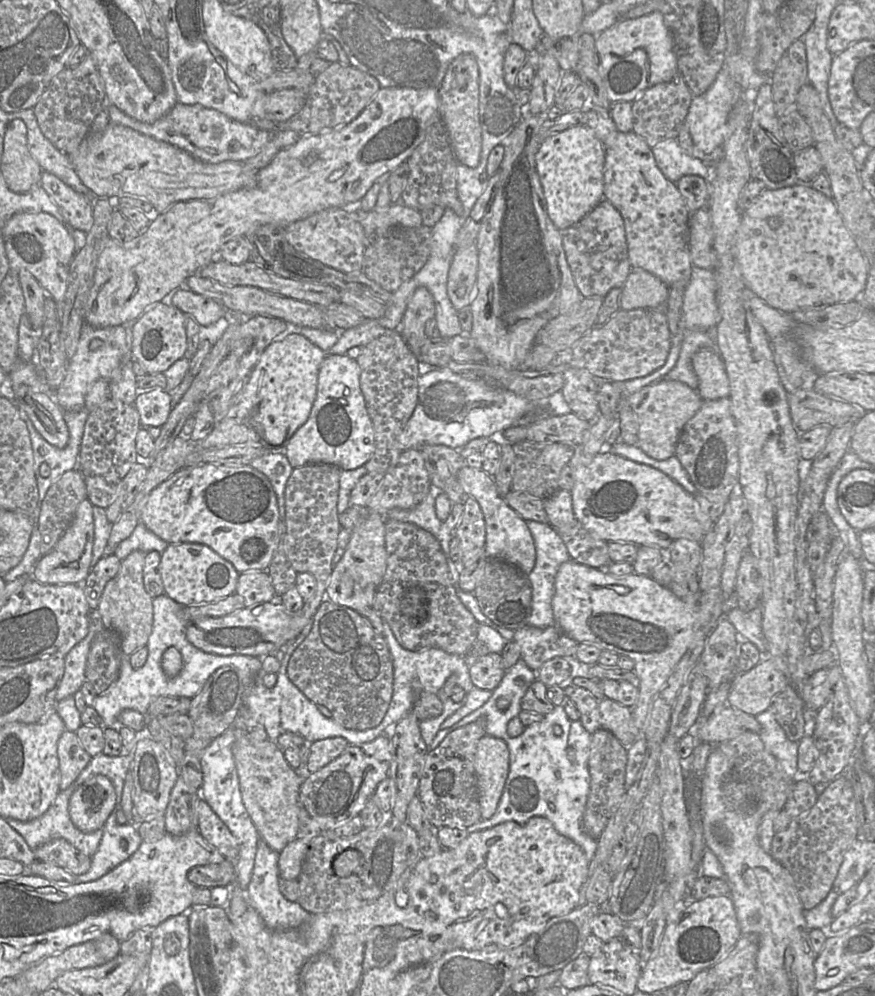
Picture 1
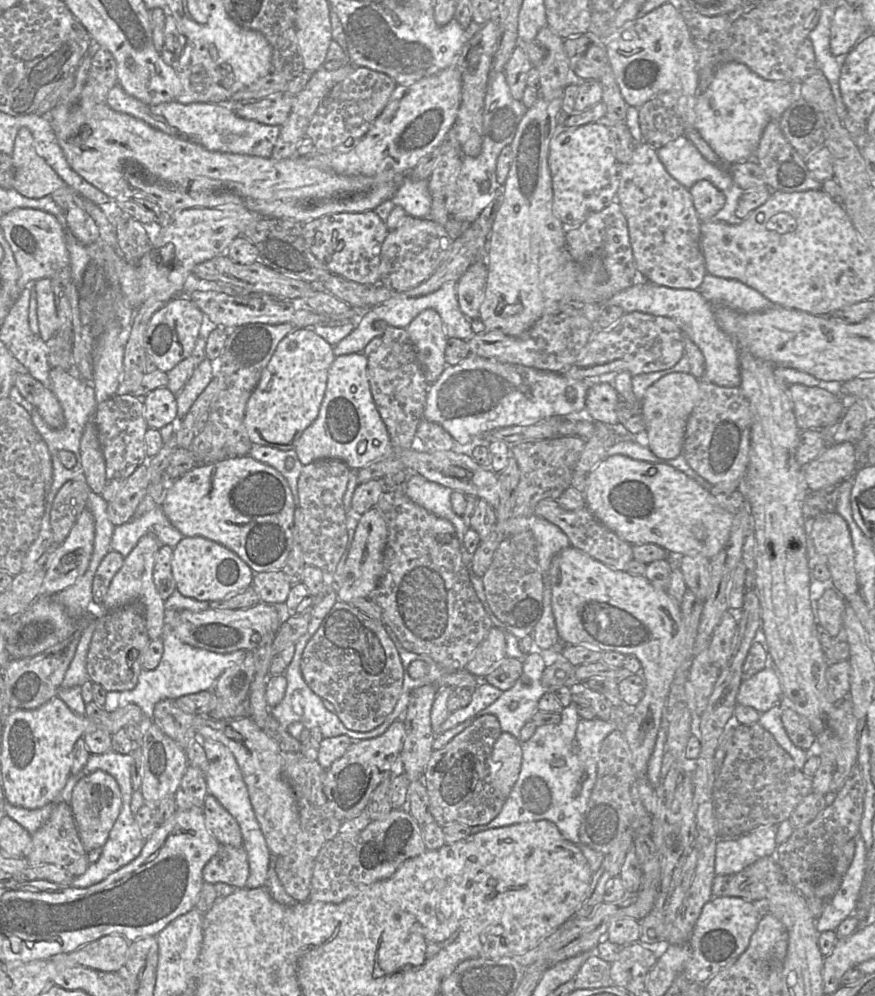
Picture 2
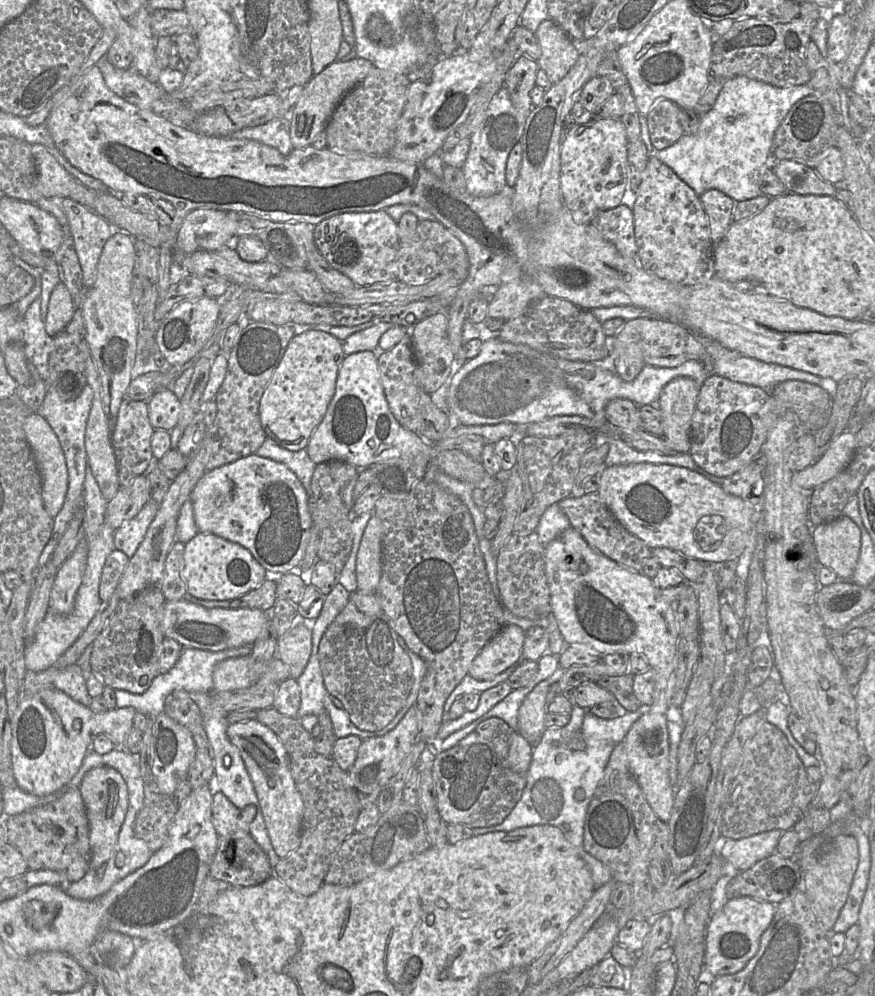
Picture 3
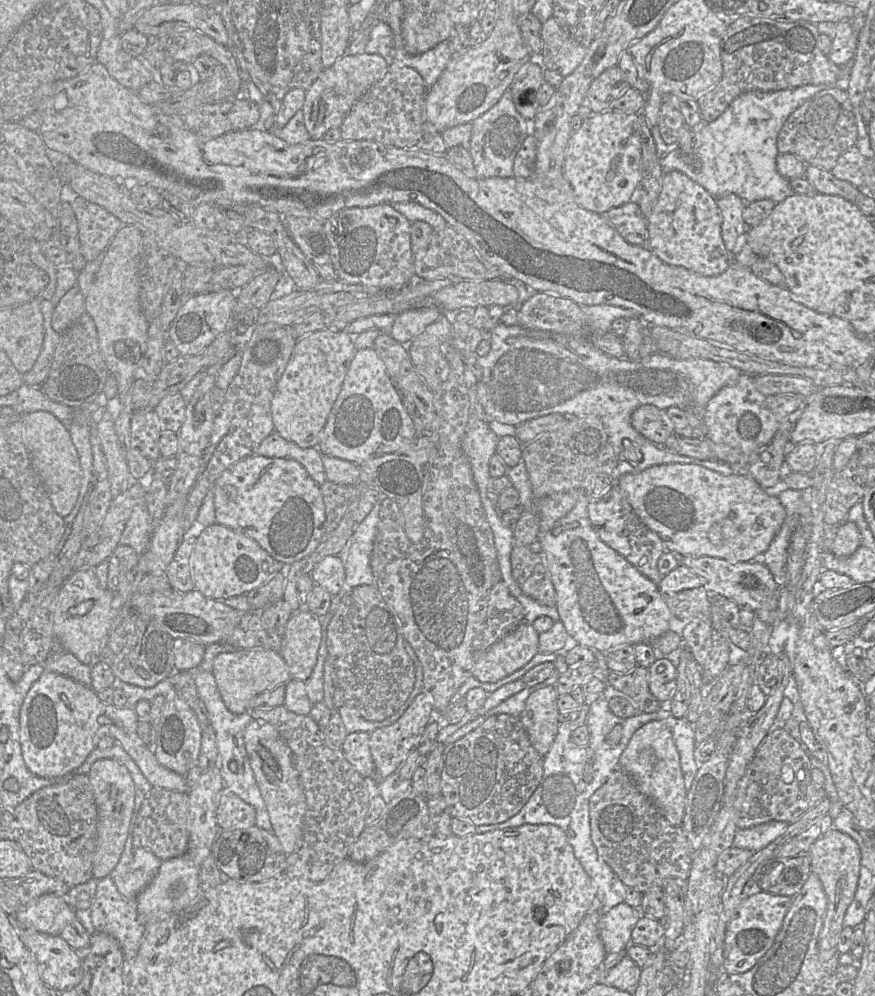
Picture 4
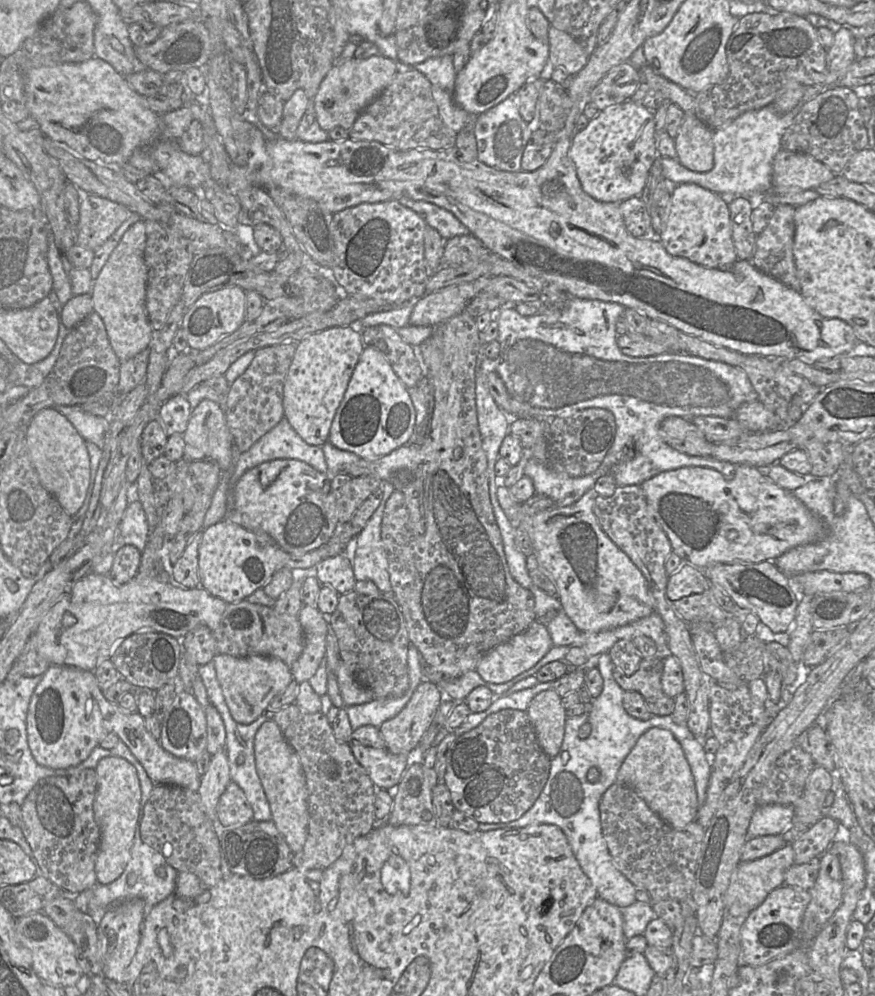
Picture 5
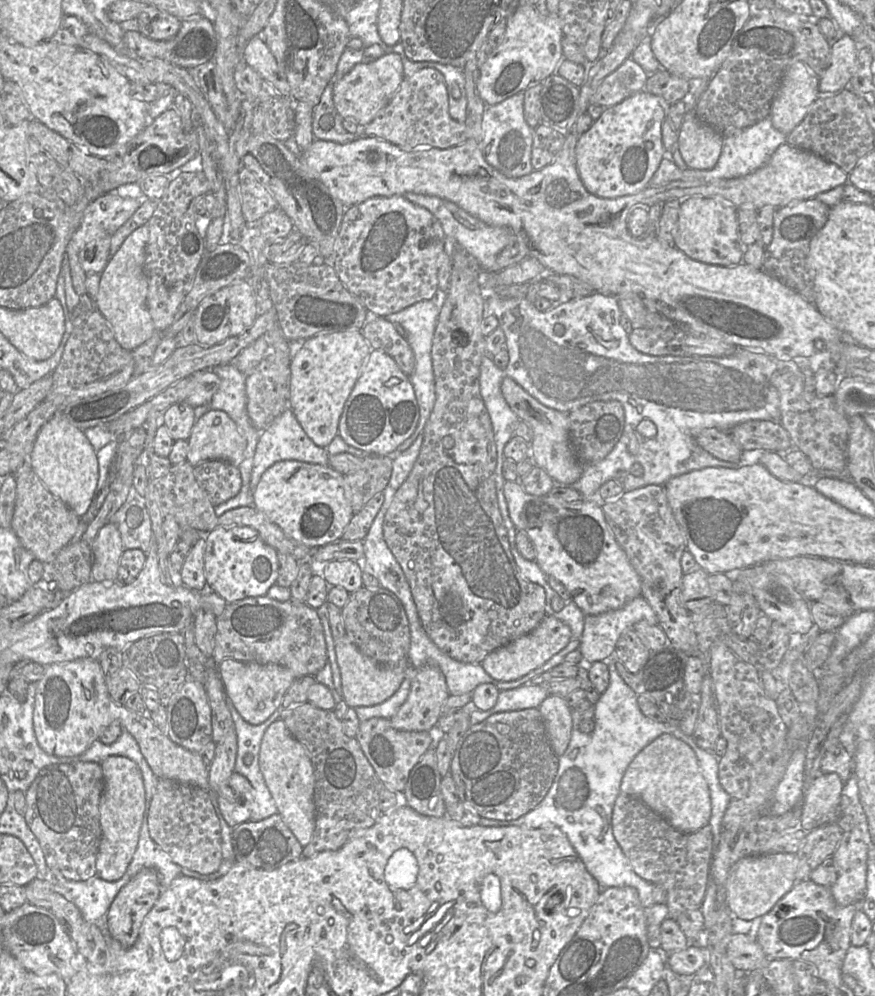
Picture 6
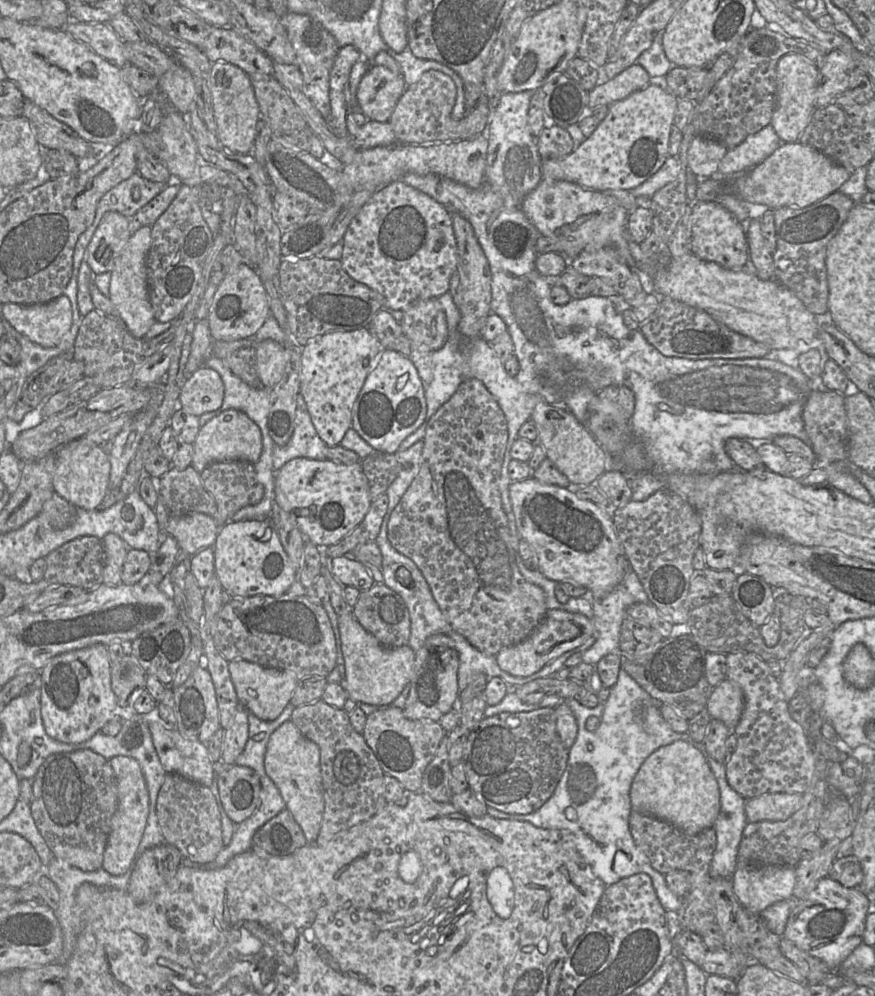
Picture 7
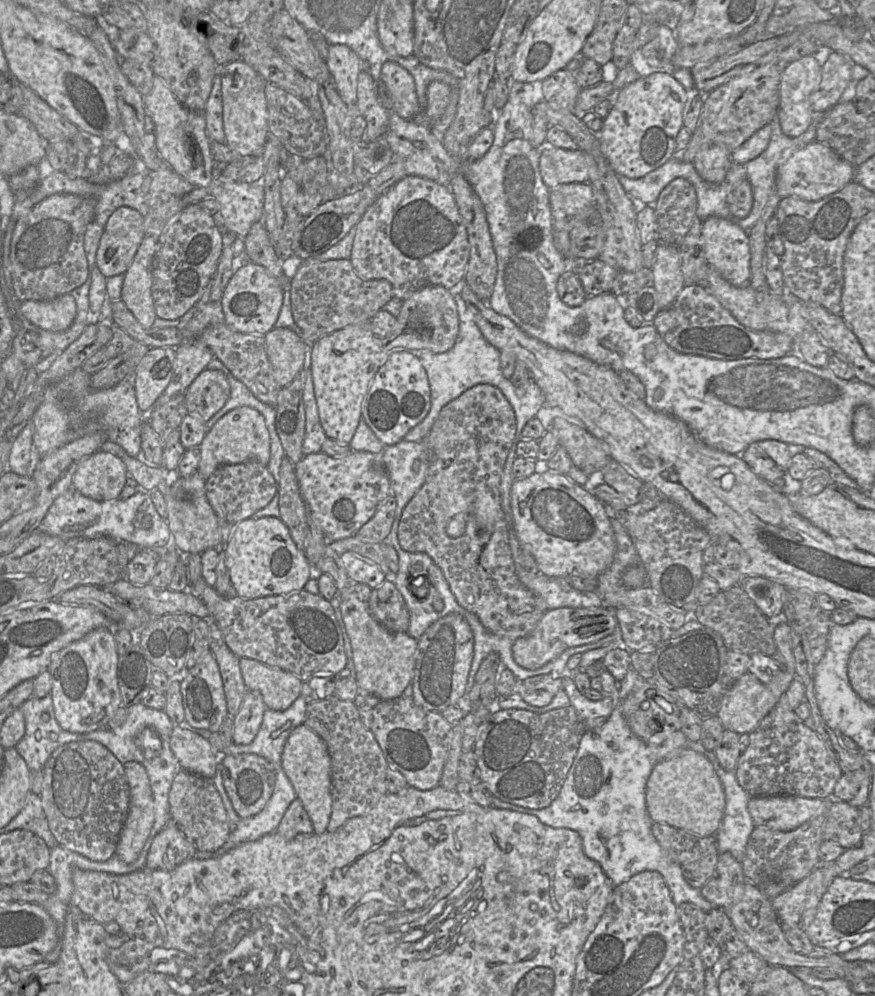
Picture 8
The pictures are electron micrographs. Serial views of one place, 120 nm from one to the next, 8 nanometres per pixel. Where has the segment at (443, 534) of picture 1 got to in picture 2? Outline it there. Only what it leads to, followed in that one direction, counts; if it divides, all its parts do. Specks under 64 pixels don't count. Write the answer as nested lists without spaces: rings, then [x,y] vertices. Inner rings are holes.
[[[410,472],[404,484],[404,492],[413,502],[453,524],[462,543],[465,532],[470,529],[469,517],[460,517],[452,510],[450,501],[452,491],[414,472]]]

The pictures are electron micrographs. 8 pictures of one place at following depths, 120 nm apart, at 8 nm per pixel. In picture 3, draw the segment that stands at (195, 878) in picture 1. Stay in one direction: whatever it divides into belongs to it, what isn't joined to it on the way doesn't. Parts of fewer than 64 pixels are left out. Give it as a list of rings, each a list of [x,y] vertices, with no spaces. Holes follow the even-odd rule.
[[[237,832],[232,835],[219,836],[217,850],[211,863],[209,875],[214,879],[225,881],[232,887],[256,886],[274,875],[269,858],[249,832]]]

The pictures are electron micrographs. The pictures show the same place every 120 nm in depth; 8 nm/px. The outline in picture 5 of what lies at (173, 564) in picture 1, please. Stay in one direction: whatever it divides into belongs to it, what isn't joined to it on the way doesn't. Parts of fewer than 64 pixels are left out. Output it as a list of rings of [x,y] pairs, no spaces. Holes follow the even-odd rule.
[[[222,520],[204,529],[201,533],[201,541],[198,548],[198,576],[199,586],[204,588],[214,597],[220,598],[227,604],[238,603],[246,600],[256,590],[263,588],[272,575],[279,569],[310,569],[320,561],[339,555],[346,547],[338,544],[326,543],[325,545],[302,555],[291,555],[283,551],[279,546],[264,546],[256,539],[254,533],[241,525]]]

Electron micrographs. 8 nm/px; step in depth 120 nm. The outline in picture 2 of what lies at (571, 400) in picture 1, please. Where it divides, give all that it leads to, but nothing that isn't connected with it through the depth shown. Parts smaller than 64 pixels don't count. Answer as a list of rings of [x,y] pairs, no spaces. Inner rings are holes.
[[[591,384],[587,391],[584,413],[597,423],[617,424],[616,405],[618,400],[619,395],[611,384]]]

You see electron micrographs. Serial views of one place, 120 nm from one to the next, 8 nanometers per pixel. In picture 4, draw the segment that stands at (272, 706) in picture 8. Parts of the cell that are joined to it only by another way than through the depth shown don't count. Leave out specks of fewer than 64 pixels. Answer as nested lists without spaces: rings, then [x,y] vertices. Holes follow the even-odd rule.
[[[267,649],[236,650],[218,654],[213,661],[213,675],[227,709],[244,714],[251,709],[252,699],[260,693],[285,685],[291,678],[289,669],[278,651]]]

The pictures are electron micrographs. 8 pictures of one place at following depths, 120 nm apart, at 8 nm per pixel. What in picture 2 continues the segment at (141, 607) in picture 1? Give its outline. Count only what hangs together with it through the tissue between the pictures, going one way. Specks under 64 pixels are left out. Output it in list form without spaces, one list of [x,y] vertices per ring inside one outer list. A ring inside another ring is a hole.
[[[155,534],[143,536],[136,547],[125,558],[122,568],[114,576],[103,602],[103,609],[113,611],[132,602],[139,602],[144,608],[146,629],[151,641],[161,639],[165,626],[164,600],[161,599],[153,580],[156,554],[161,543]]]

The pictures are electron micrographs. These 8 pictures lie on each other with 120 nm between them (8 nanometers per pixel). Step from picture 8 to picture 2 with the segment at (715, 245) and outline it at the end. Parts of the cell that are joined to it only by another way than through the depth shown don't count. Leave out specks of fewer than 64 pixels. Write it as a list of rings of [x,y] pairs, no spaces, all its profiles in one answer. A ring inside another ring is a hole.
[[[637,143],[629,162],[619,163],[616,200],[627,219],[638,277],[653,284],[697,290],[707,274],[700,247],[701,221],[689,190],[674,179],[660,161],[656,149]]]

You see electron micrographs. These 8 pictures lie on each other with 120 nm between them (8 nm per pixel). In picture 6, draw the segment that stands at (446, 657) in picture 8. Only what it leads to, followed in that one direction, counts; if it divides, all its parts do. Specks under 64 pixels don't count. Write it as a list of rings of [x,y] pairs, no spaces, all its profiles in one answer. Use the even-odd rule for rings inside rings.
[[[438,667],[415,669],[407,700],[390,719],[392,727],[406,732],[430,731],[437,725],[449,696],[445,676]]]

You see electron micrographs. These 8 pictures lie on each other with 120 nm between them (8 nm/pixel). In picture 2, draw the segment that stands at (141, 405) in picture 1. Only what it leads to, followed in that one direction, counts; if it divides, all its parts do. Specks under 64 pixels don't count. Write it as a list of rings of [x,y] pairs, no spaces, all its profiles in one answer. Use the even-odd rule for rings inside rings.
[[[168,387],[158,388],[142,399],[144,416],[149,428],[161,429],[177,417],[177,399]]]

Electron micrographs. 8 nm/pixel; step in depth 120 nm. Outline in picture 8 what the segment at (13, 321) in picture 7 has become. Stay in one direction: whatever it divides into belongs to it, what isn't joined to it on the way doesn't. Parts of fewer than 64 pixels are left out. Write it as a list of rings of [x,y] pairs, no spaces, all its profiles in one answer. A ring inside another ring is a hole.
[[[68,293],[49,301],[22,301],[20,310],[32,324],[47,331],[58,332],[68,329],[73,323],[76,302]]]

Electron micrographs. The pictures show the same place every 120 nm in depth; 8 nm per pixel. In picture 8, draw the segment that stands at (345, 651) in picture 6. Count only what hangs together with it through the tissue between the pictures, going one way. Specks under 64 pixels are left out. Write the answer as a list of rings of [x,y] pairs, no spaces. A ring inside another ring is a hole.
[[[353,586],[341,591],[340,610],[352,648],[353,678],[356,680],[360,692],[372,694],[380,700],[400,697],[413,678],[418,640],[409,636],[407,632],[392,633],[381,626],[369,613],[367,603],[358,598]]]

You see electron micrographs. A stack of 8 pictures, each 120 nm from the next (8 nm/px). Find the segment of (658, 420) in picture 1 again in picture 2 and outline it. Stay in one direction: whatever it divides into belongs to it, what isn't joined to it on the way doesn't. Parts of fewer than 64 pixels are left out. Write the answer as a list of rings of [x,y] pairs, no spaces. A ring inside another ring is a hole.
[[[690,373],[668,374],[645,392],[641,401],[646,423],[645,444],[654,455],[662,459],[674,459],[682,454],[687,420],[700,397],[700,381]]]

